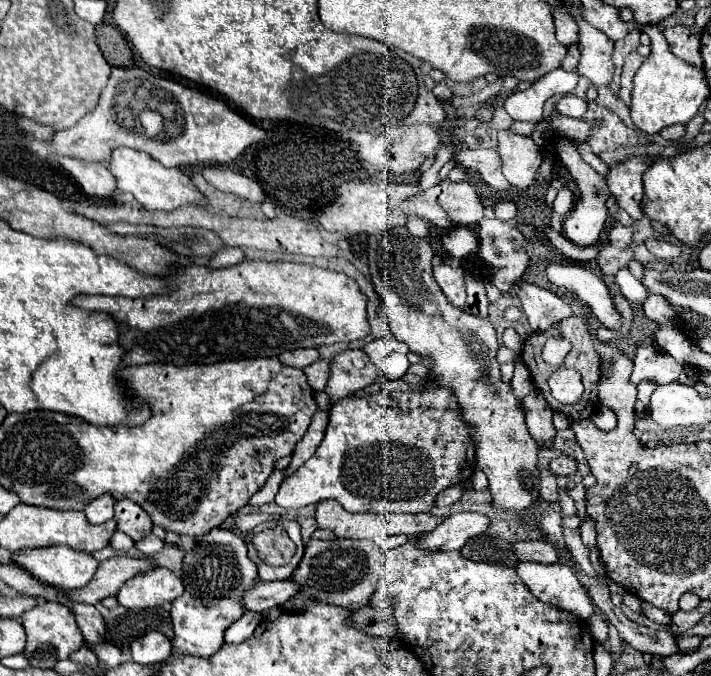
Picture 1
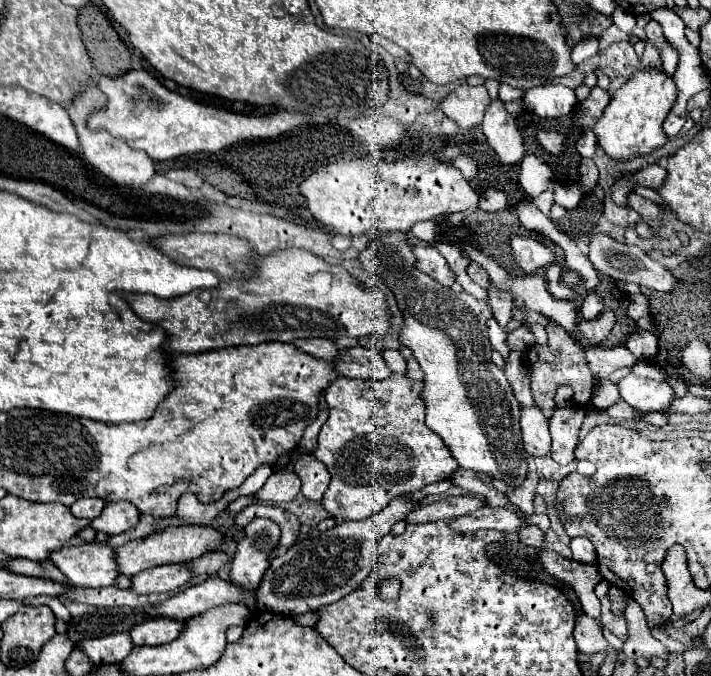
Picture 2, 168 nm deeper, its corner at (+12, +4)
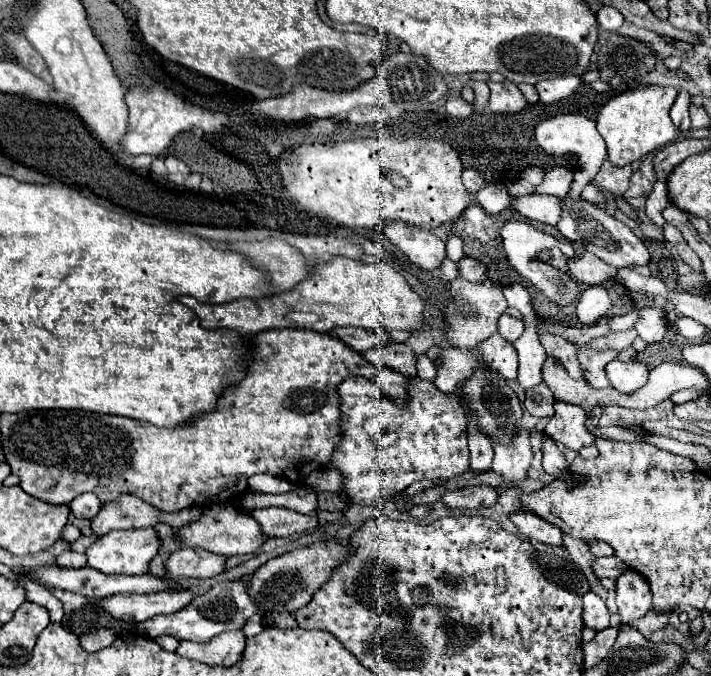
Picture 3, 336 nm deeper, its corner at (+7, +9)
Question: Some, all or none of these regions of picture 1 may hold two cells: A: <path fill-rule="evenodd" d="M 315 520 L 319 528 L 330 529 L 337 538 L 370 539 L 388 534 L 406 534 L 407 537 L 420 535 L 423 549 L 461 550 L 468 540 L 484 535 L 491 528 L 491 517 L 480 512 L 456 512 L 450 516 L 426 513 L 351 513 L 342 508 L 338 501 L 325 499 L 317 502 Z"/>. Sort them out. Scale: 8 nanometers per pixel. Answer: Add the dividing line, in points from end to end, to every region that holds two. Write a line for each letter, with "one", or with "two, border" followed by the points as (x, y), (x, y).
A: two, border (449, 516), (431, 531), (420, 535)

